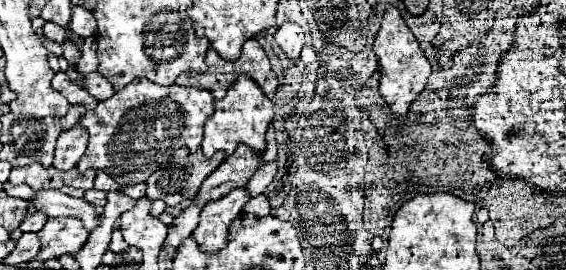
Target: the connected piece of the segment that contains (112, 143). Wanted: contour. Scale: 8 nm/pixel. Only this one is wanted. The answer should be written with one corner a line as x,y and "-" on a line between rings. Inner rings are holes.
136,79
130,85
126,85
122,91
114,93
110,99
100,101
96,109
88,109
84,113
84,117
80,119
80,125
88,129
90,143
84,157
76,165
76,169
78,173
84,173
90,167
100,169
120,185
142,183
156,171
156,167
164,161
164,155
168,155
168,151
188,147
194,153
200,147
202,135
204,135
204,123
212,115
212,111
214,111
212,93
204,89
178,87
178,85
160,87
156,83
148,83
146,79

